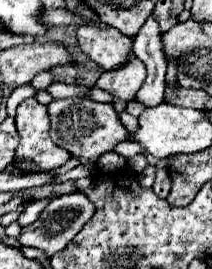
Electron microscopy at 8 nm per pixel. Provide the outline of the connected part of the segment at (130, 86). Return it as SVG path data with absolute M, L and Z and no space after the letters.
M132 56L132 62L128 62L128 66L104 72L98 78L96 86L114 96L112 106L118 114L122 114L126 110L126 104L136 98L136 92L140 90L144 78L146 78L144 64L136 56Z

